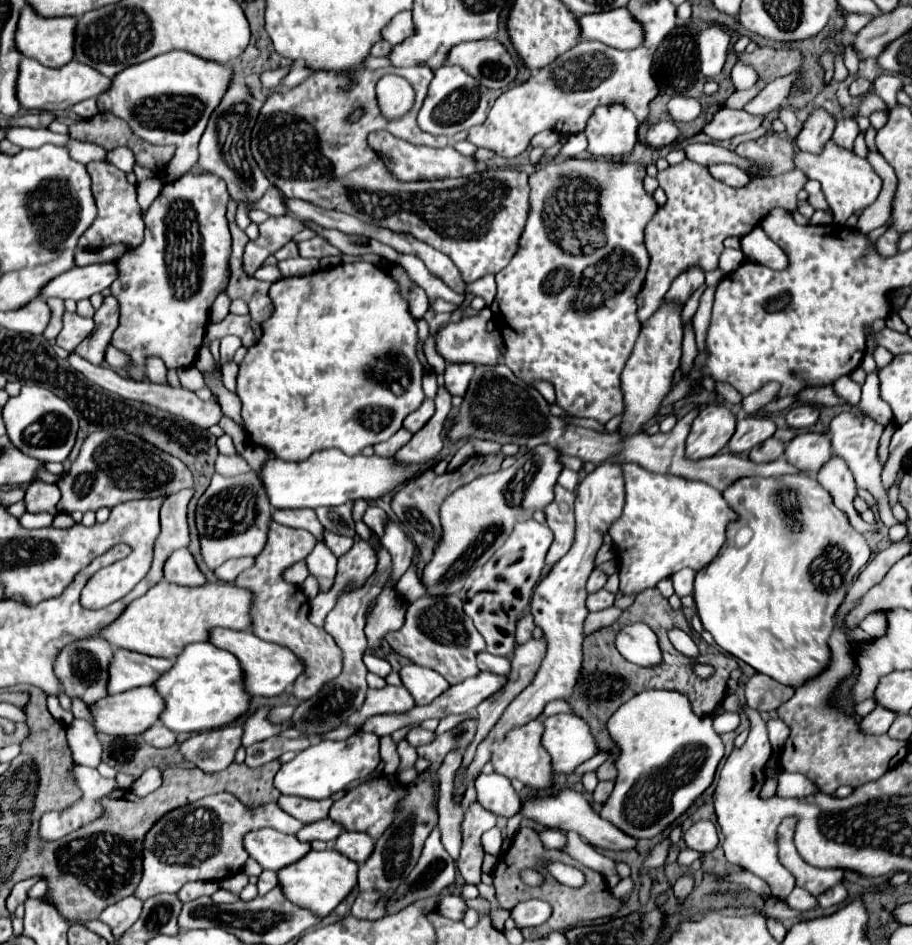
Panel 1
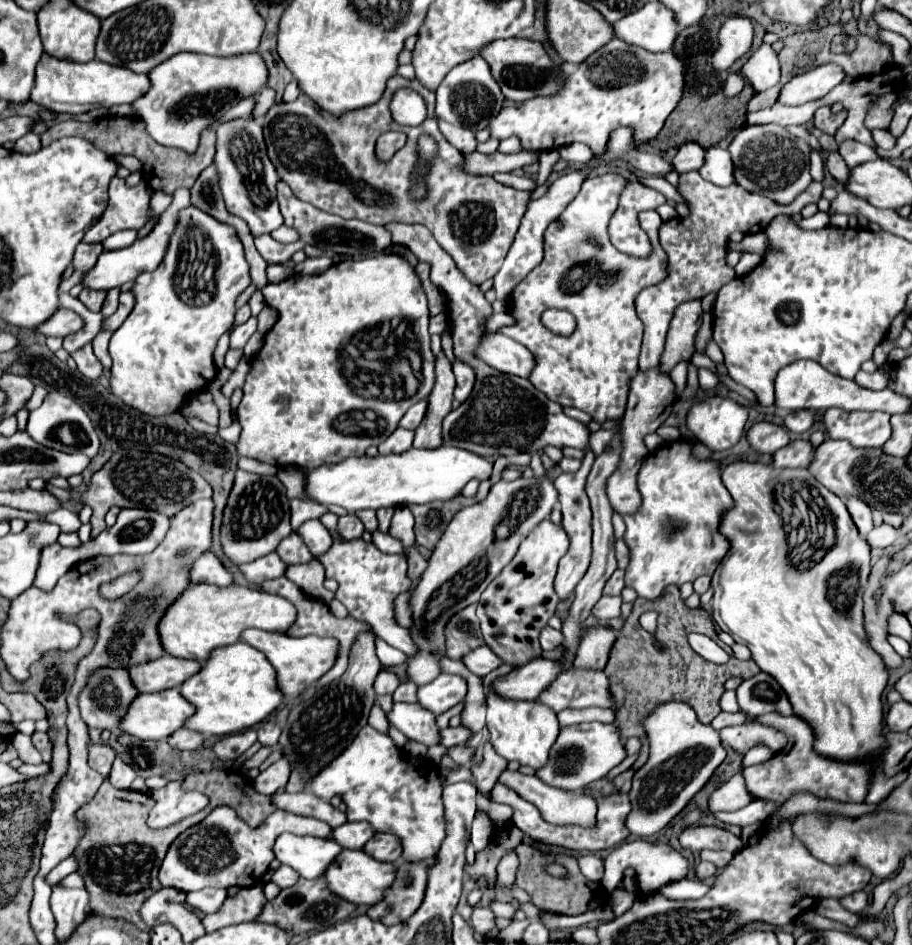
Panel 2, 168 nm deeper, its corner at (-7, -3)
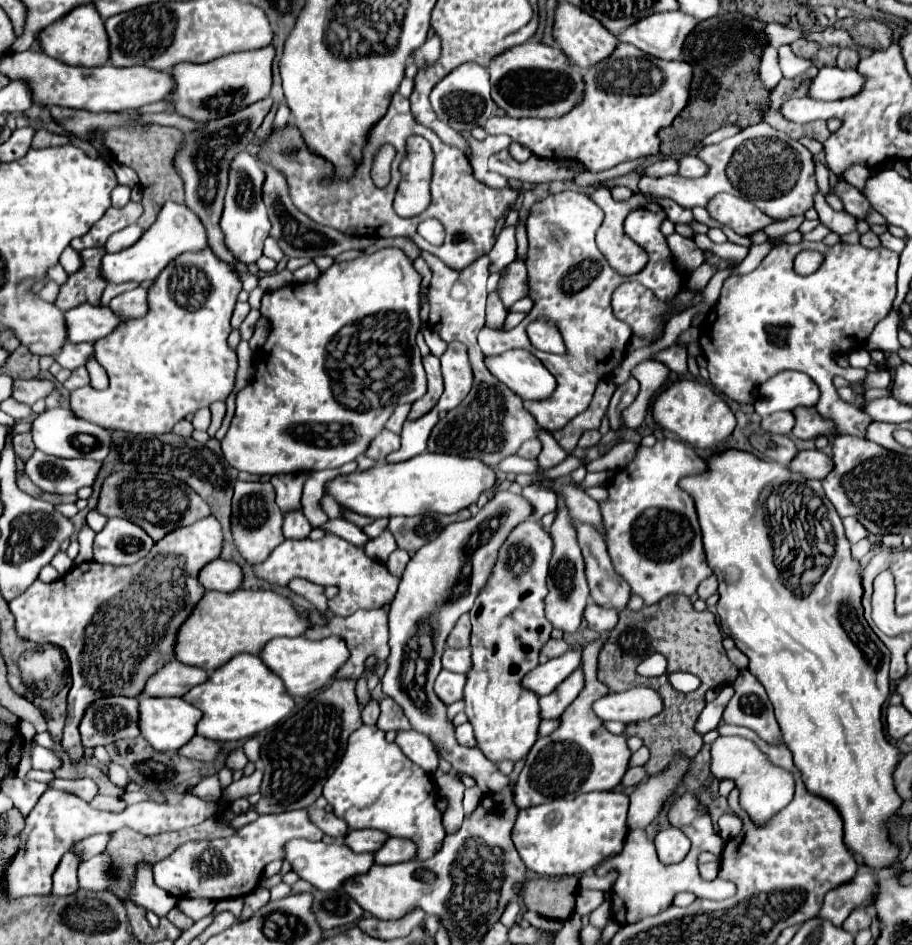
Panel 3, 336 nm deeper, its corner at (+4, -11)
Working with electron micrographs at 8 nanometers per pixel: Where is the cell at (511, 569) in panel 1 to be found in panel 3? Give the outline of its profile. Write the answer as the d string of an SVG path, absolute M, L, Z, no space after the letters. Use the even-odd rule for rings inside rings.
M539 522L517 524L499 548L495 568L471 608L471 668L465 682L465 714L473 724L477 746L491 762L517 762L527 756L537 740L539 696L523 688L521 680L539 666L539 650L553 630L543 610L551 550L553 540Z

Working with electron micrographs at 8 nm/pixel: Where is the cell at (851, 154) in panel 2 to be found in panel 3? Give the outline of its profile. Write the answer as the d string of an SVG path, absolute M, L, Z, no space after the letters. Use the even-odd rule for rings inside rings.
M851 168L851 170L847 170L845 174L843 174L843 178L849 182L849 184L853 184L857 190L861 190L861 192L865 192L865 182L871 178L871 174L873 172L869 172L869 168L865 170L865 168Z

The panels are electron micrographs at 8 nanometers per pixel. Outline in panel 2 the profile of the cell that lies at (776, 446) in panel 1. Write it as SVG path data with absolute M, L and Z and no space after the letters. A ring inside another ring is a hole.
M792 440L772 454L772 468L806 468L812 456L812 444L806 440Z

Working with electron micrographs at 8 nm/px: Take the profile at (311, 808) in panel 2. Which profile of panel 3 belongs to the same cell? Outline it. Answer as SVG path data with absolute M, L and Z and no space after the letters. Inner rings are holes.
M309 808L309 816L311 816L311 822L315 822L325 834L341 840L347 836L349 832L349 826L345 820L337 818L333 812L325 812L325 810L319 810L319 808Z

